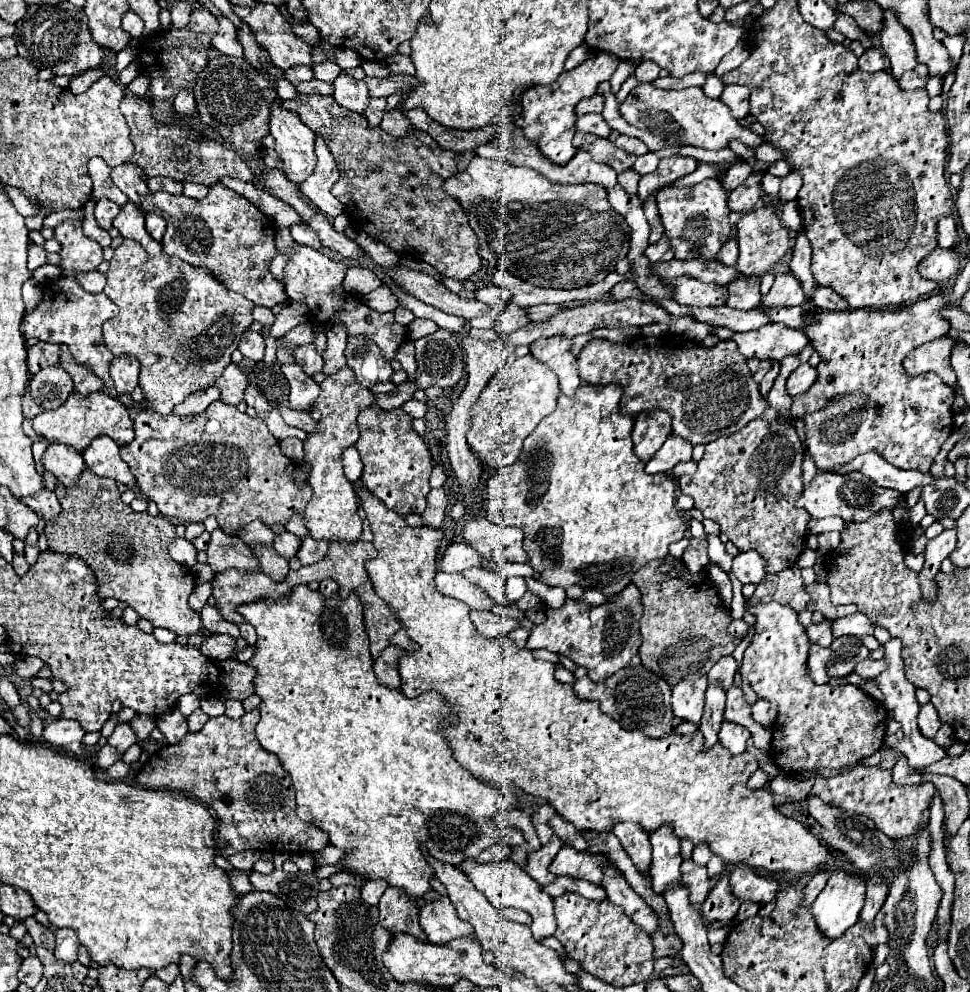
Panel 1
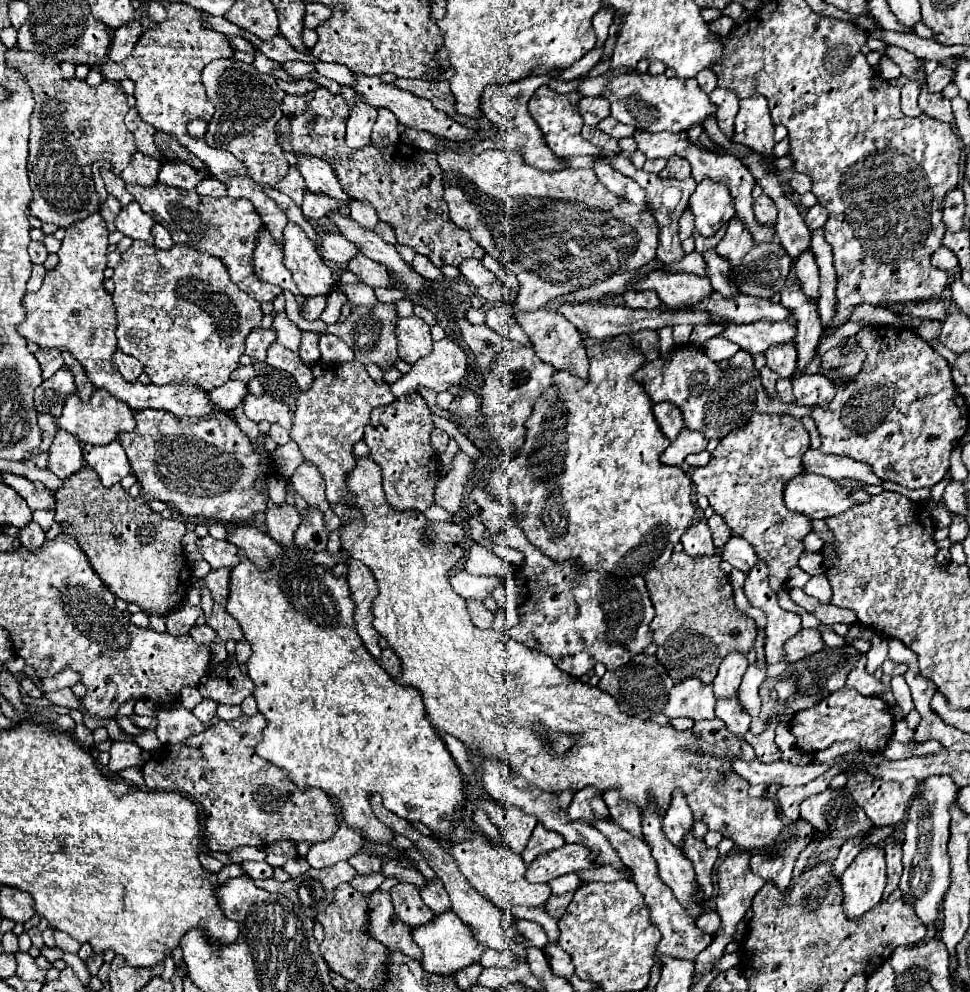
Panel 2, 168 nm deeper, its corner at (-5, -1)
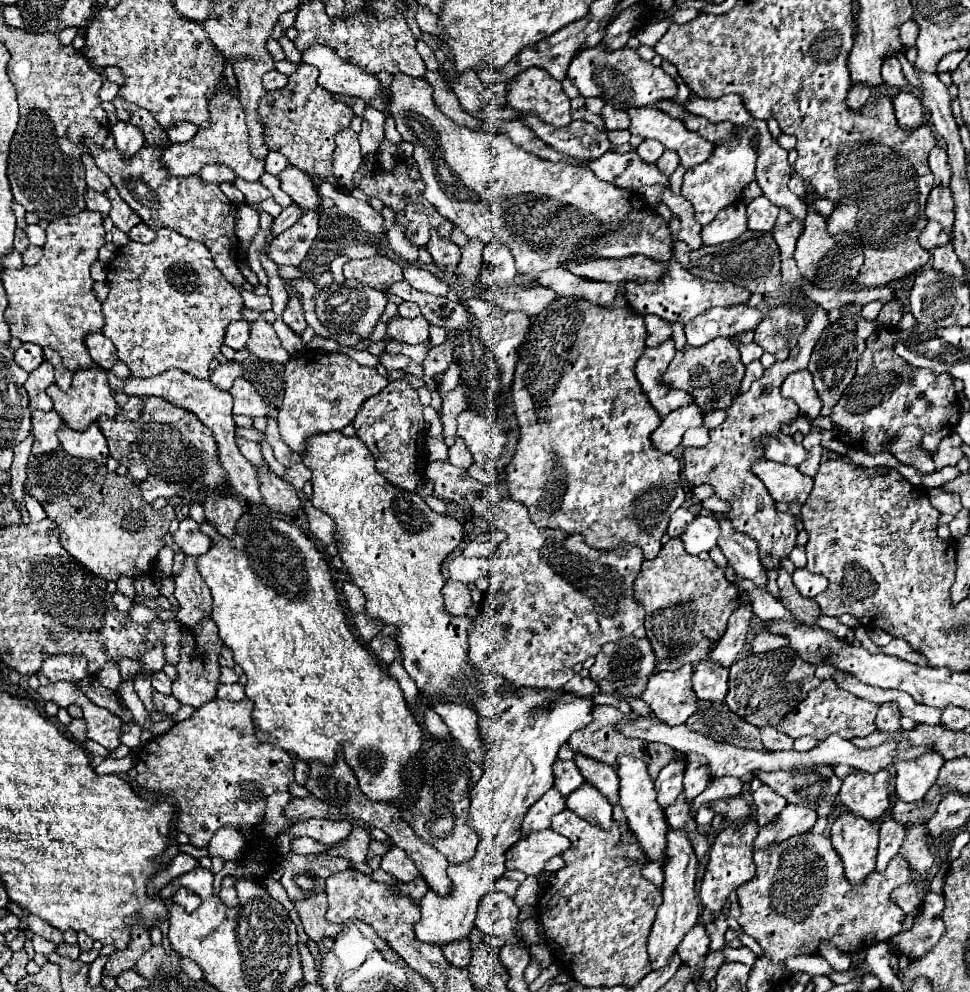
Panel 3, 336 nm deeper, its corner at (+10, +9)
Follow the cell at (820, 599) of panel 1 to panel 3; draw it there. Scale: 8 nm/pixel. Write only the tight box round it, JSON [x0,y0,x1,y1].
[777,569,821,625]

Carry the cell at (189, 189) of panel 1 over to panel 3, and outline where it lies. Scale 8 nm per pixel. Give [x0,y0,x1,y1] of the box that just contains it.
[197,165,235,183]

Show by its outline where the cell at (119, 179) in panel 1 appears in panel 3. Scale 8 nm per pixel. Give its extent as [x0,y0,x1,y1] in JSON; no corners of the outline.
[111,121,145,159]

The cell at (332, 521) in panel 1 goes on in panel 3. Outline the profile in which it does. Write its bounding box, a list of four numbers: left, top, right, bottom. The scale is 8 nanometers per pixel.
[277,351,387,453]

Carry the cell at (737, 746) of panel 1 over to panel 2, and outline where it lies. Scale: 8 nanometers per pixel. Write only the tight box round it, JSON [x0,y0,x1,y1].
[716,693,750,737]

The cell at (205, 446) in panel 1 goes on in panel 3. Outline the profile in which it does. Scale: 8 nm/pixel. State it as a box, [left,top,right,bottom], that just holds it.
[99,395,227,491]

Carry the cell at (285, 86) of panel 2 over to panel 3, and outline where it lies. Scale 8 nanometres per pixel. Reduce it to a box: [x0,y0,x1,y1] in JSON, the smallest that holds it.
[263,69,289,91]

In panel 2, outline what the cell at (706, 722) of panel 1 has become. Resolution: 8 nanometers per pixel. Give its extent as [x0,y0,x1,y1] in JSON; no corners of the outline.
[714,651,748,697]

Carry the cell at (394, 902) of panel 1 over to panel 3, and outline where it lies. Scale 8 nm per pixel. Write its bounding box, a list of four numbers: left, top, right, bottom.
[389,877,429,905]

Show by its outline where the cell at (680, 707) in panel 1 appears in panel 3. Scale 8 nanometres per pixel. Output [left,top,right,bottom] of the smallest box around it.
[641,665,697,725]

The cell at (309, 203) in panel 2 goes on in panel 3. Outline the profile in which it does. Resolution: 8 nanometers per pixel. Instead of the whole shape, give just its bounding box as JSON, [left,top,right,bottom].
[271,203,303,235]

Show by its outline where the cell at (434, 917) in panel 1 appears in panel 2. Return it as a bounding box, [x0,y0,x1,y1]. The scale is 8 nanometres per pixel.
[420,877,450,915]

